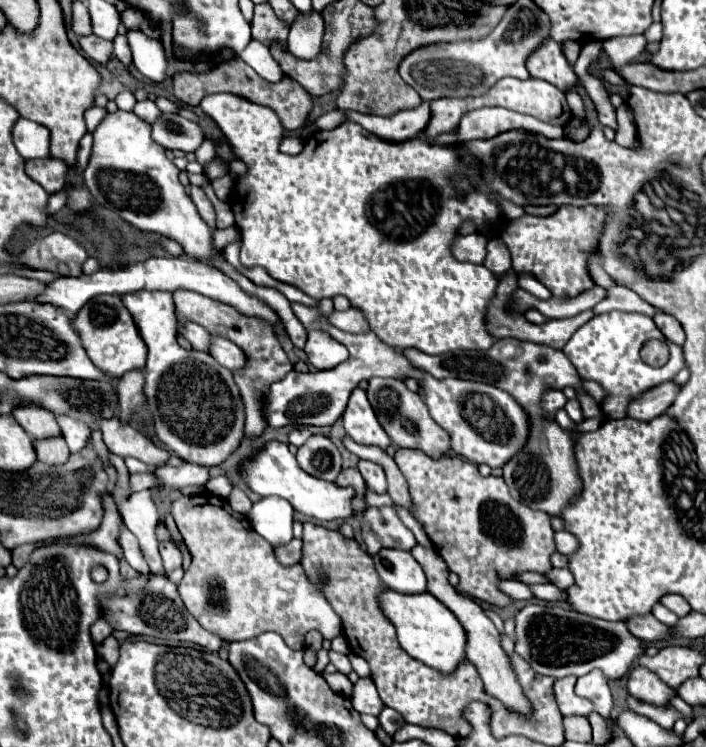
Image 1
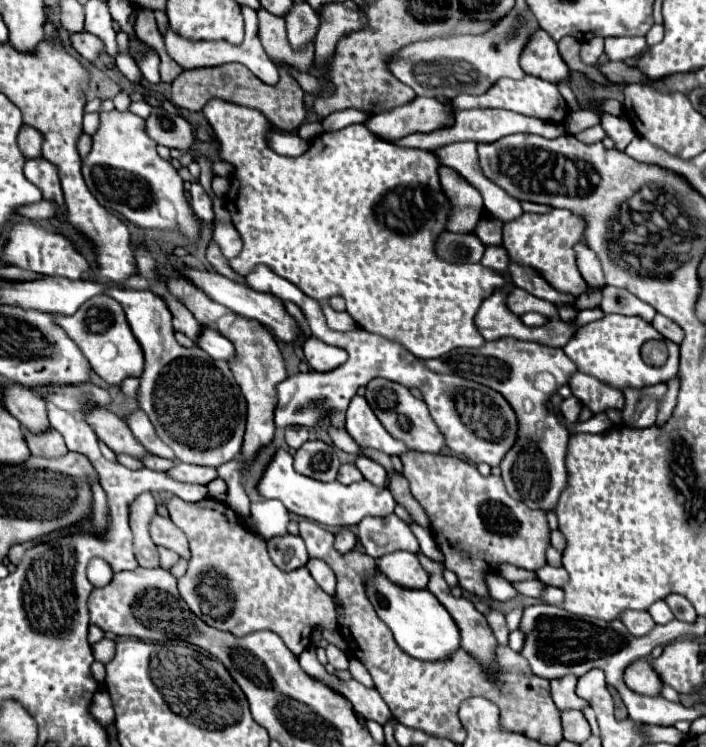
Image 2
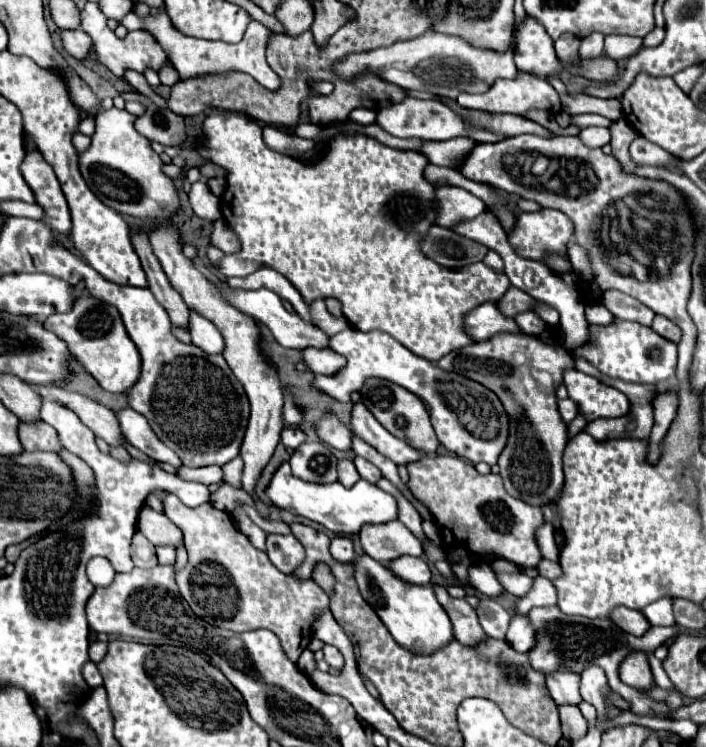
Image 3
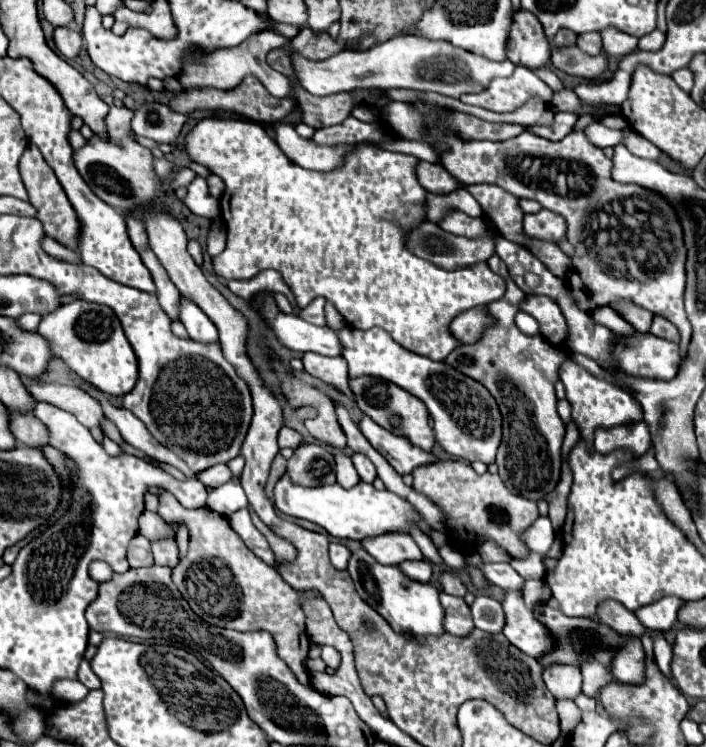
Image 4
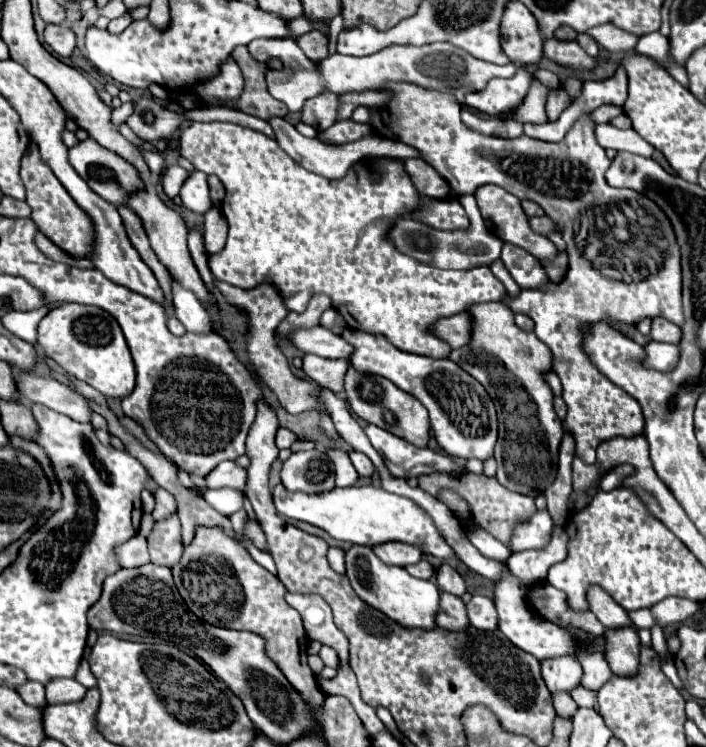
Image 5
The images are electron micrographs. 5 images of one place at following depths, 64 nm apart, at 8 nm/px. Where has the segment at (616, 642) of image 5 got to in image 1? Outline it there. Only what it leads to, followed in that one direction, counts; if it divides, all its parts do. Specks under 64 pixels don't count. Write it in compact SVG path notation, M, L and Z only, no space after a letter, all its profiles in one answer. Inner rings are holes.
M636 666L628 678L628 694L640 702L650 702L652 706L668 706L678 692L666 686L654 672Z

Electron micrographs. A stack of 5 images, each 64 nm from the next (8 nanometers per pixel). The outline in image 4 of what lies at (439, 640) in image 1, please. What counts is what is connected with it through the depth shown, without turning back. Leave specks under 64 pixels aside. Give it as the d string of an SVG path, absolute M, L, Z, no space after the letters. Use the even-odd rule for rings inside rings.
M364 548L352 554L348 562L348 572L362 600L366 600L382 618L386 618L386 622L392 626L396 634L426 638L426 636L442 636L446 632L444 610L438 600L438 590L432 584L414 582L408 576L404 576L400 568L378 564Z

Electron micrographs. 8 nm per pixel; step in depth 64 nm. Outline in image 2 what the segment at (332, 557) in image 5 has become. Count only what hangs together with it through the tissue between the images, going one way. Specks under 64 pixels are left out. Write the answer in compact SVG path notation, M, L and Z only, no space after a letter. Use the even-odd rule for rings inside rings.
M340 528L340 532L336 534L336 550L344 554L352 550L354 544L356 544L356 536L350 532L350 528Z

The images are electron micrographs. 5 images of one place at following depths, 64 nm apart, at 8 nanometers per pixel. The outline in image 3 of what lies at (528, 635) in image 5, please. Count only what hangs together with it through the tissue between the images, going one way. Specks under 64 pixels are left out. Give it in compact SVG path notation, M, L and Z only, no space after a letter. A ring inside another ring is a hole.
M526 616L512 618L508 634L506 634L506 640L518 652L526 652L526 650L530 650L534 646L534 628L528 622Z

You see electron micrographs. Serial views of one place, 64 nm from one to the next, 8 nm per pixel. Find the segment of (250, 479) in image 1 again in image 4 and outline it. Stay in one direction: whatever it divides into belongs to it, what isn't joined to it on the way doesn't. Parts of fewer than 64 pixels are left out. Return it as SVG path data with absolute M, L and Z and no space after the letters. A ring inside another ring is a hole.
M284 474L274 486L274 504L280 512L310 520L340 540L346 540L346 538L362 540L366 536L378 536L392 530L408 532L410 522L416 522L424 532L428 532L430 528L404 498L396 496L390 490L376 490L372 484L366 484L366 482L358 482L350 490L338 484L306 488L290 482L290 476Z

